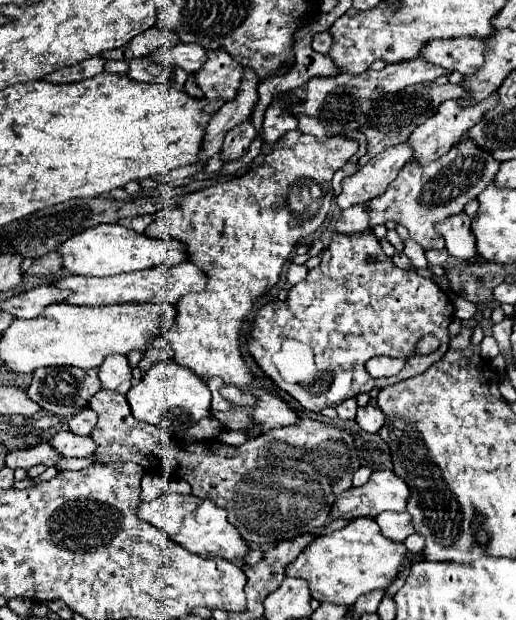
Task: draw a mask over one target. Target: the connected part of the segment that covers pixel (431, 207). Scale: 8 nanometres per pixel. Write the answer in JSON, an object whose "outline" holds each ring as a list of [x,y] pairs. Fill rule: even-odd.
{"outline":[[[461,140],[457,146],[453,146],[443,158],[427,164],[417,166],[415,162],[409,162],[399,176],[389,184],[385,194],[359,204],[351,206],[341,212],[341,218],[337,220],[337,232],[341,234],[355,234],[373,230],[377,224],[387,224],[391,220],[403,224],[409,230],[409,236],[421,244],[425,250],[431,248],[443,248],[443,238],[433,230],[435,222],[459,214],[463,210],[463,204],[477,198],[479,192],[485,190],[489,182],[493,182],[495,174],[499,170],[499,162],[489,154],[479,150],[473,142]]]}

